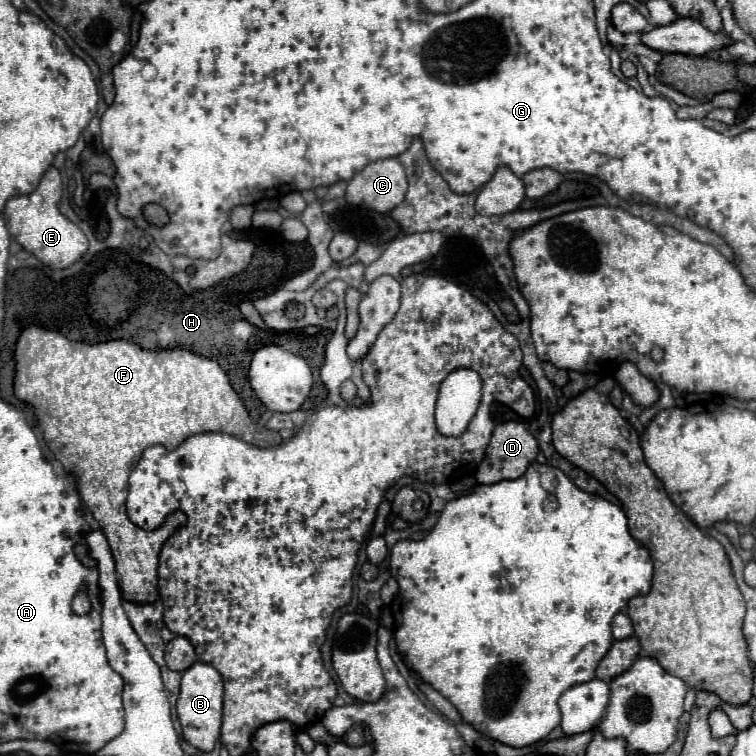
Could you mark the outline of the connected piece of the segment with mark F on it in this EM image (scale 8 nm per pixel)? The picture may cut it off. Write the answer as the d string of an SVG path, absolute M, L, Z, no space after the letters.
M28 326L22 330L16 342L14 360L14 396L34 408L38 426L50 446L50 452L62 462L64 470L74 476L82 502L100 524L116 562L122 596L138 604L154 602L158 598L156 568L160 548L176 528L186 524L186 514L180 510L172 512L162 524L162 530L140 530L136 524L132 524L126 516L126 484L130 470L136 466L134 462L140 460L148 446L164 446L166 450L174 450L182 440L200 432L226 432L256 446L278 446L280 434L274 432L270 440L266 432L262 432L248 416L246 406L230 386L222 366L190 350L144 350L128 340L86 344L68 340L58 330Z

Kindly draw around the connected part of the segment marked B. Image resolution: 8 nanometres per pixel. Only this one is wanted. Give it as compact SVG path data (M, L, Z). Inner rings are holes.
M194 662L188 670L182 672L180 696L176 704L178 720L184 730L184 740L188 740L194 748L202 752L212 752L216 740L220 738L220 724L222 724L222 694L224 684L218 670L206 662Z

